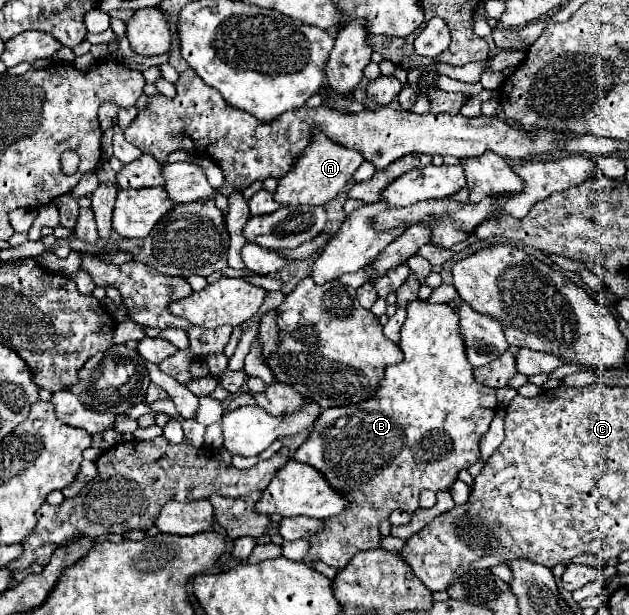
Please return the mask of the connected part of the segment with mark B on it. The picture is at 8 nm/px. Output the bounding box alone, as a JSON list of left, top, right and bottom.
[295,301,497,569]

